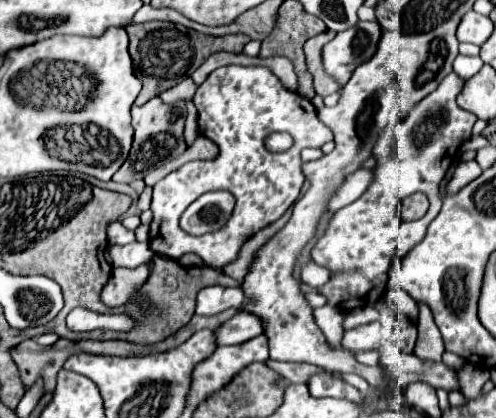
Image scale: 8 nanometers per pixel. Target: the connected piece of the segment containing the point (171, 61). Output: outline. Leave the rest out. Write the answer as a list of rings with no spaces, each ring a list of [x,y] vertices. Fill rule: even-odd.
[[[144,22],[126,26],[126,32],[130,36],[130,56],[134,62],[134,72],[142,80],[142,92],[136,98],[136,104],[142,106],[150,98],[162,94],[164,90],[176,86],[184,78],[192,76],[192,72],[214,52],[242,52],[244,46],[250,42],[246,34],[230,34],[230,36],[206,36],[196,30],[184,28],[182,24],[174,22]]]

